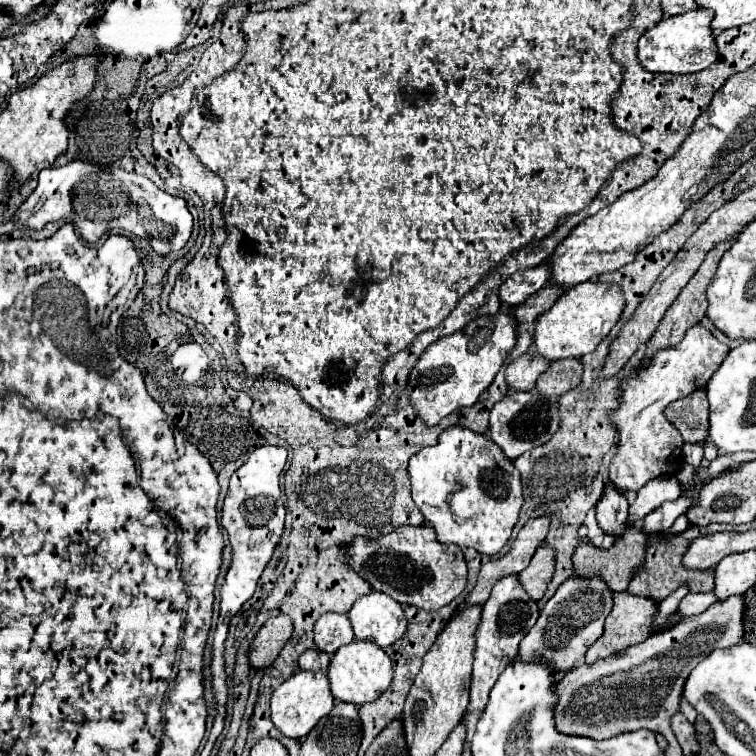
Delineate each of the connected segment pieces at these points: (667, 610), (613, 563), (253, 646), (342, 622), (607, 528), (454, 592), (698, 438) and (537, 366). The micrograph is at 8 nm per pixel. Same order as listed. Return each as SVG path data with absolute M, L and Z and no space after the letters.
M680 586L676 592L672 592L666 600L662 600L662 602L658 604L658 614L656 614L656 618L654 618L656 628L660 628L662 624L666 624L666 620L678 610L680 598L686 596L686 594L688 594L688 588L686 588L686 586Z
M634 524L630 530L626 530L622 536L616 538L616 542L612 544L612 548L604 550L604 548L598 548L596 544L592 542L586 542L586 540L580 540L574 554L572 554L572 568L574 568L574 574L580 576L580 578L604 578L606 586L612 590L612 592L622 592L626 590L630 578L632 578L632 572L634 568L638 568L642 562L644 562L644 544L646 544L646 534L642 534L640 530L640 524Z
M270 616L250 642L250 666L254 670L264 670L266 666L270 666L290 636L292 620L288 616Z
M322 614L314 624L314 644L318 650L334 654L340 646L354 640L346 614Z
M606 486L602 492L602 498L596 504L596 520L600 528L608 534L622 534L626 530L626 518L628 518L628 500L626 496L616 490L614 486Z
M398 526L396 530L370 540L354 536L340 546L346 564L368 584L392 596L400 604L414 604L422 610L440 610L450 604L466 588L466 560L456 544L442 544L436 540L432 526Z
M702 388L668 404L664 414L668 422L672 422L676 430L682 434L684 442L702 442L706 438L708 400Z
M528 352L516 360L512 360L506 368L506 384L510 390L532 390L536 378L550 366L548 360L540 358L534 352Z

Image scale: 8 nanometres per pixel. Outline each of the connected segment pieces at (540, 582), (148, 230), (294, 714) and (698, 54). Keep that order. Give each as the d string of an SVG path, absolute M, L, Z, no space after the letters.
M540 546L534 552L530 564L518 574L518 582L532 600L540 600L552 574L554 574L554 550L548 546Z
M82 160L42 170L36 190L22 202L14 218L18 226L34 230L56 220L70 220L86 242L96 242L106 232L130 232L140 238L150 238L150 246L158 254L180 250L192 232L192 214L184 198L166 194L146 176L118 168L102 168Z
M296 670L284 684L280 684L272 692L270 708L272 708L272 724L288 738L304 738L312 726L326 716L334 706L334 698L328 690L326 672L302 672Z
M692 10L678 16L660 20L654 28L646 30L638 40L638 60L648 72L692 74L708 68L716 60L716 44L710 30L712 10Z

